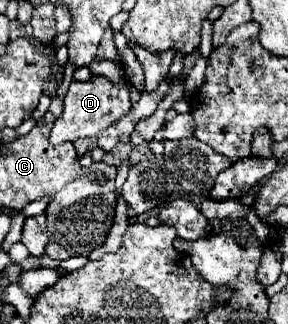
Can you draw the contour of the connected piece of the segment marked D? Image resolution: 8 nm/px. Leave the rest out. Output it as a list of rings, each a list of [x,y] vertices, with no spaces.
[[[93,75],[89,81],[73,81],[65,93],[65,111],[55,121],[49,143],[61,145],[65,141],[75,141],[81,137],[93,137],[99,131],[107,129],[113,121],[127,115],[131,111],[131,99],[129,99],[129,87],[115,87],[107,77]]]

